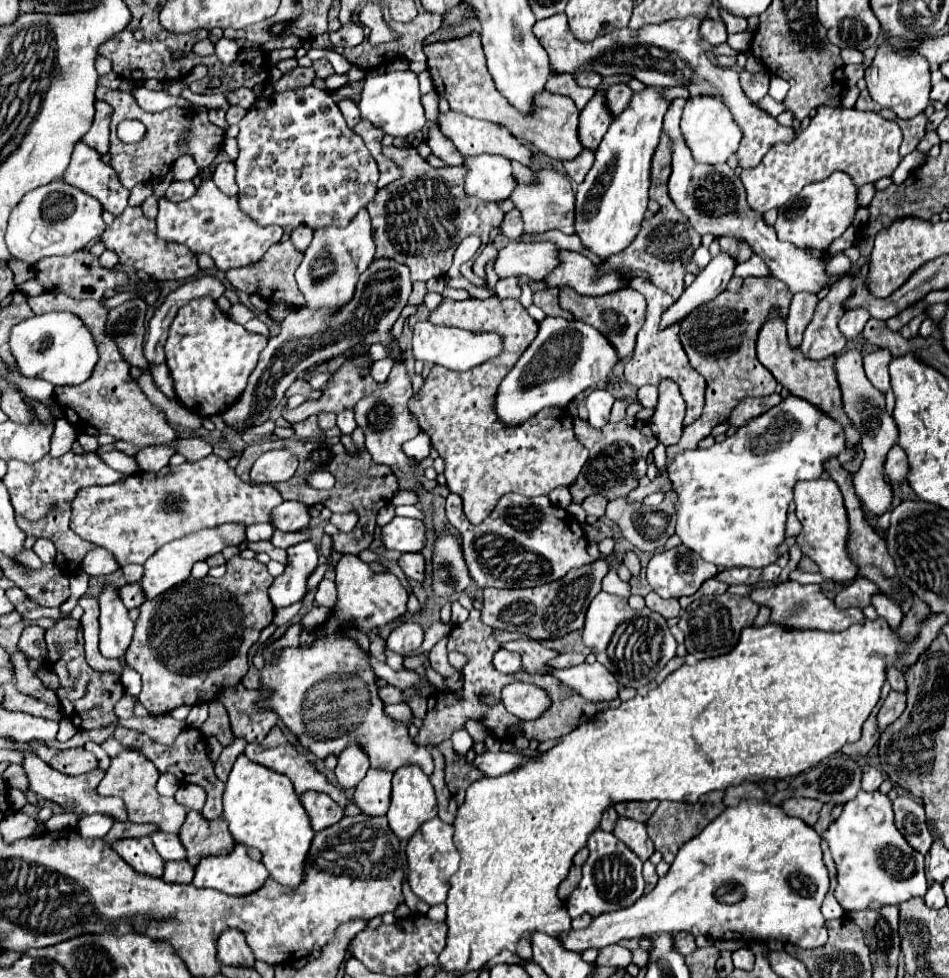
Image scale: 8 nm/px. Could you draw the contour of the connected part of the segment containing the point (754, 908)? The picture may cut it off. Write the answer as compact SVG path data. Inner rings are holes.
M749 800L727 808L701 834L685 842L667 876L633 906L597 916L591 926L563 934L567 950L605 948L623 938L643 938L655 932L689 932L719 940L733 932L743 940L779 940L799 948L819 948L827 942L821 902L829 890L821 836L801 818L787 816L779 806ZM741 890L739 896L727 894Z

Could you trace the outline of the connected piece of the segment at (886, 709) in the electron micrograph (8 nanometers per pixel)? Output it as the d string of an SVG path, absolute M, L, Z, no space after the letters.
M889 692L889 696L885 698L879 714L877 714L877 728L879 732L883 732L889 724L893 724L901 712L905 710L905 694L899 694L899 692Z

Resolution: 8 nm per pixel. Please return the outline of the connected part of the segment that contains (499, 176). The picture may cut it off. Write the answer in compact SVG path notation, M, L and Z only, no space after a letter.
M479 154L467 156L463 160L467 168L465 174L465 192L479 200L499 202L509 198L515 188L515 178L511 172L511 164L503 156L495 154Z

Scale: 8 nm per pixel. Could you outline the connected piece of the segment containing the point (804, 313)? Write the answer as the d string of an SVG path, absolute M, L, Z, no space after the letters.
M807 292L793 294L791 306L789 306L789 314L787 314L787 320L785 320L791 346L799 346L801 344L801 334L803 334L805 326L809 324L811 316L813 316L815 304L817 304L817 296L815 294L807 294Z

